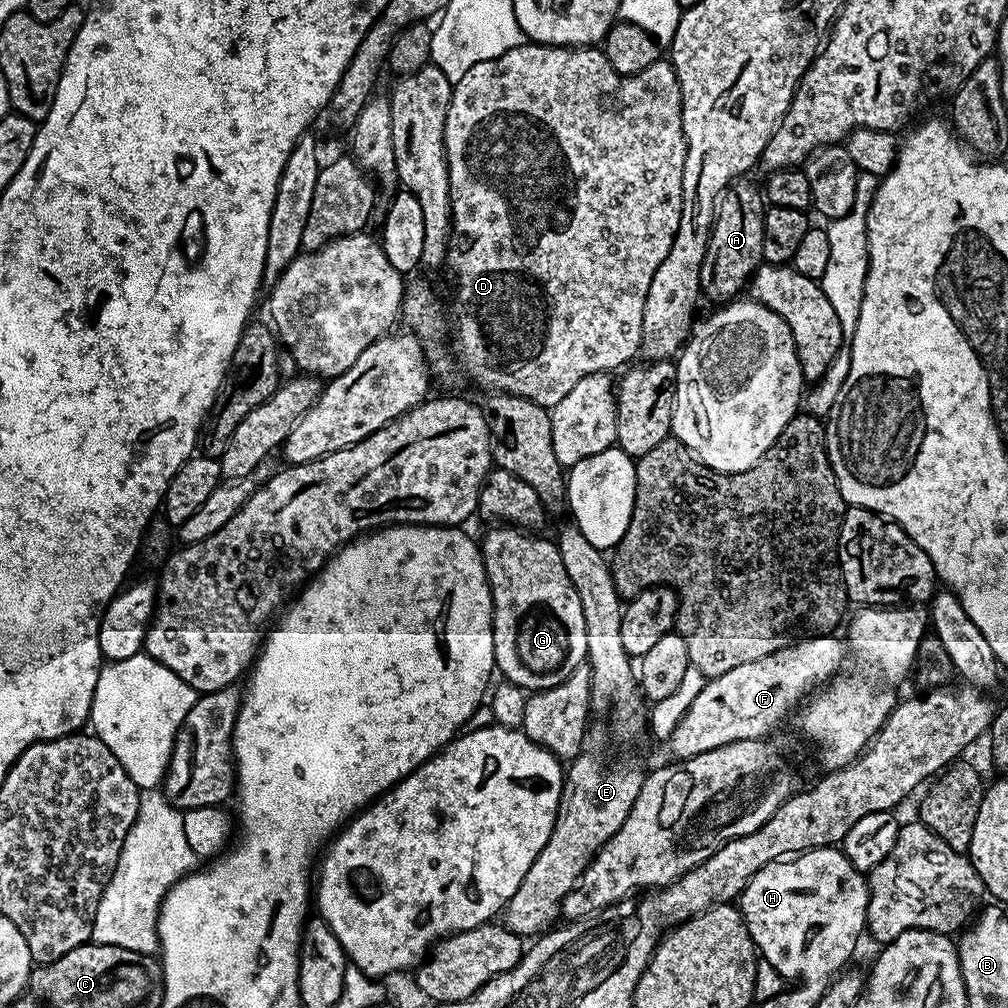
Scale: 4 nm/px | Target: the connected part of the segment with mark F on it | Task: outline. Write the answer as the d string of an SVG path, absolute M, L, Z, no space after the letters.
M812 634L804 638L808 640L789 643L766 658L758 658L758 662L746 662L743 666L734 666L734 670L726 670L726 674L711 677L674 730L670 747L675 759L688 760L739 740L771 737L771 732L791 714L792 707L794 712L809 693L827 685L841 671L846 644L838 637Z

